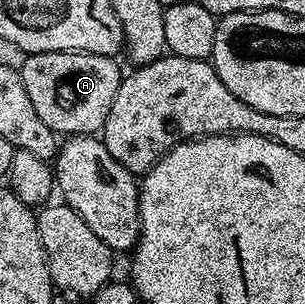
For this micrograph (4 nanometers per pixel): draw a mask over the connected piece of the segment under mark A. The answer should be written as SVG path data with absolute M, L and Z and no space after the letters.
M31 53L25 60L20 72L28 99L55 134L94 135L101 130L124 76L115 58L91 53Z

